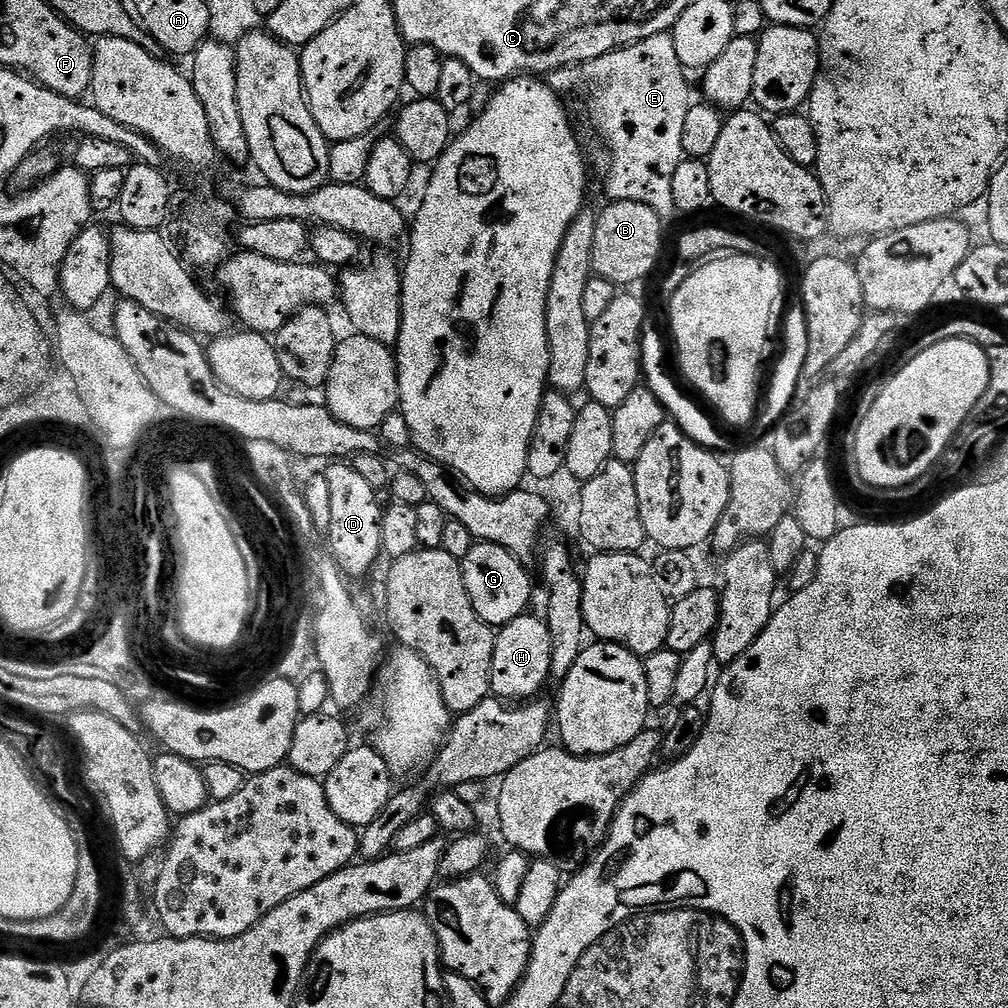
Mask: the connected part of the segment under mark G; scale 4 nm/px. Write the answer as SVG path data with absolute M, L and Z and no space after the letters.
M483 542L473 543L472 549L466 554L462 561L464 570L464 585L466 594L484 624L491 624L493 629L499 630L504 625L514 622L514 618L525 615L529 611L528 603L532 600L532 580L528 577L525 565L514 554L507 552L497 544L486 544Z

